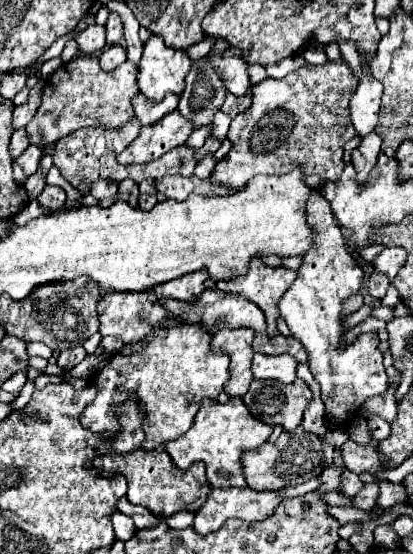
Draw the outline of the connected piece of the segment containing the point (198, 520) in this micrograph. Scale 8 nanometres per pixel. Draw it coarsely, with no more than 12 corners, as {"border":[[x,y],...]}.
{"border":[[212,489],[194,531],[208,535],[228,519],[260,521],[282,501],[276,493]]}

